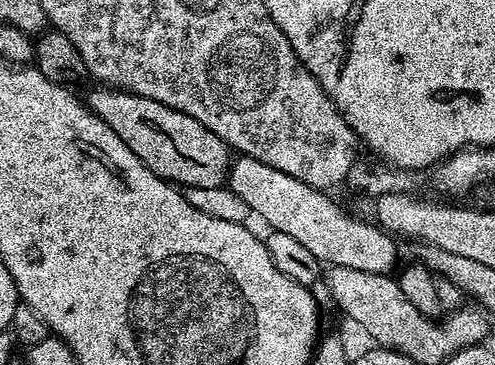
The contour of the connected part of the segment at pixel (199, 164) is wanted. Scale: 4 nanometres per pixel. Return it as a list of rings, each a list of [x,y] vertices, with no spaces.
[[[94,86],[84,96],[86,107],[91,108],[112,130],[120,142],[155,172],[160,179],[173,182],[183,189],[220,188],[227,183],[232,163],[232,152],[216,134],[201,125],[196,118],[172,109],[168,105],[141,97],[140,94]]]

